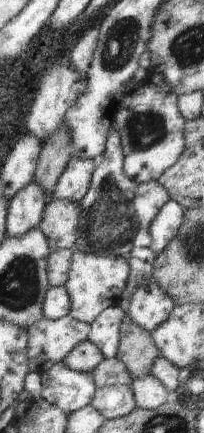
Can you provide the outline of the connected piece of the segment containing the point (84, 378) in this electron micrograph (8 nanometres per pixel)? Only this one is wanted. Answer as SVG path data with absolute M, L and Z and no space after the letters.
M63 361L53 364L39 376L42 384L40 396L66 415L91 405L93 394L98 389L92 372L71 370Z

